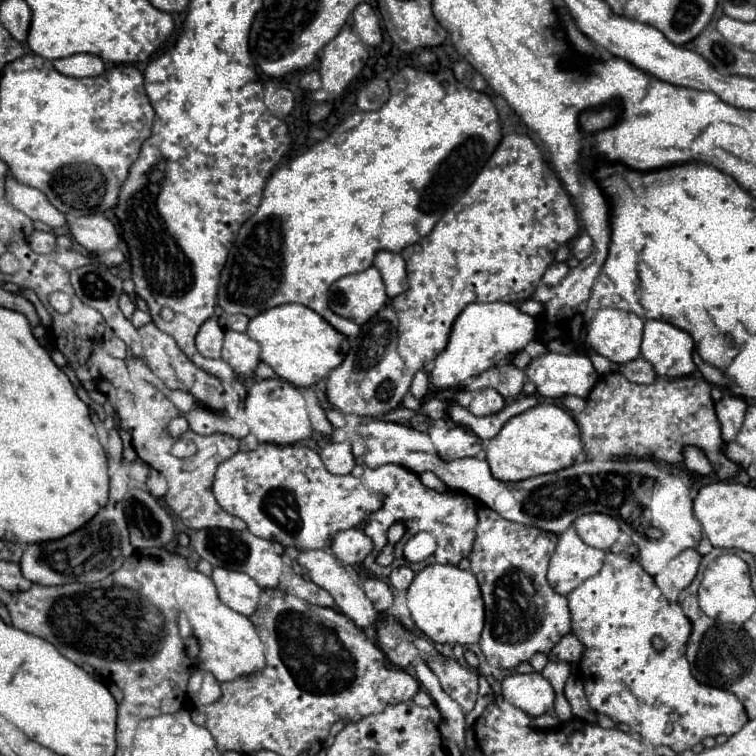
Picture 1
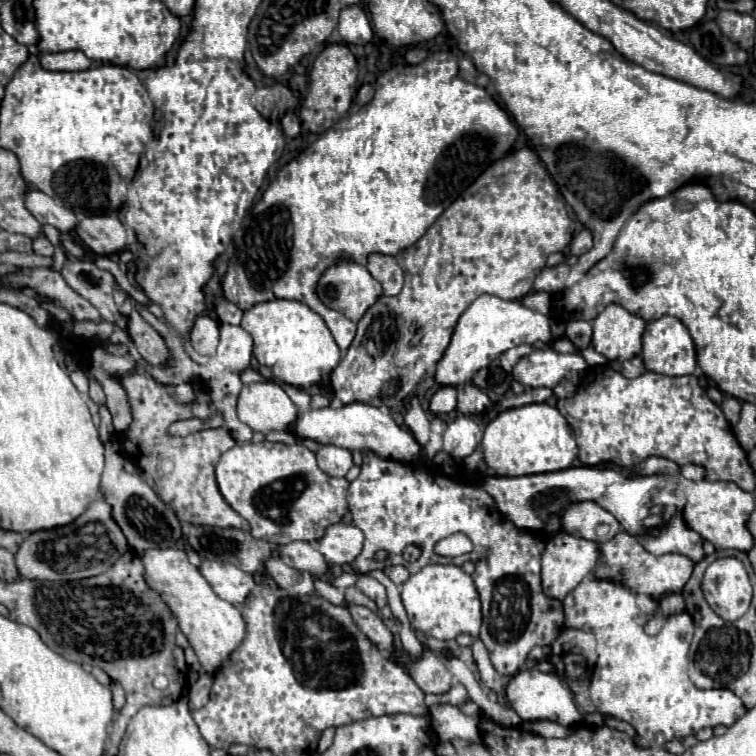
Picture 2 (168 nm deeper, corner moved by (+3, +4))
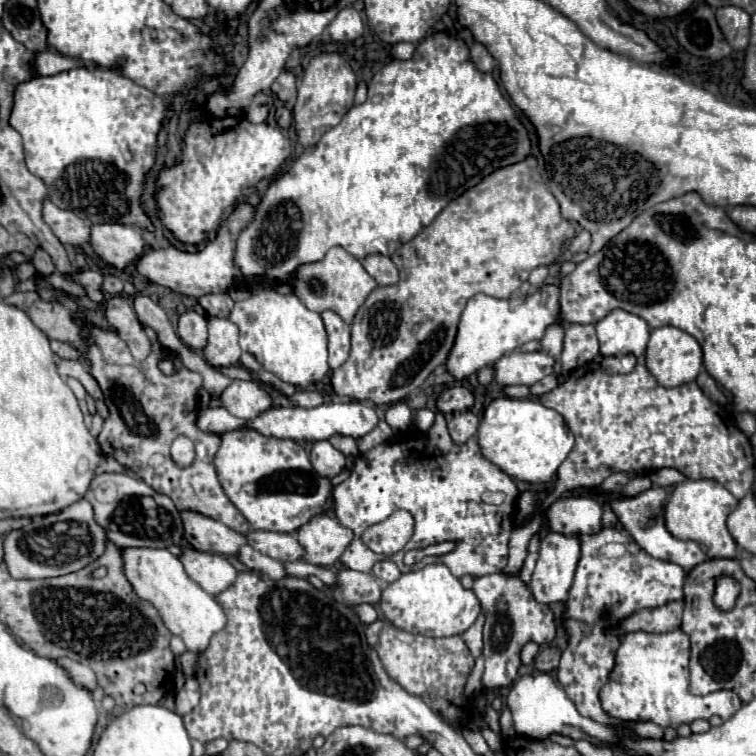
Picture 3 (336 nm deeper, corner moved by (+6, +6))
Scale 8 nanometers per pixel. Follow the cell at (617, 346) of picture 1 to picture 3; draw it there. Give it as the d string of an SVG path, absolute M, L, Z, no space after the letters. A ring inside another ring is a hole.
M611 311L595 323L601 355L629 355L641 357L649 341L649 325L639 315L629 311Z

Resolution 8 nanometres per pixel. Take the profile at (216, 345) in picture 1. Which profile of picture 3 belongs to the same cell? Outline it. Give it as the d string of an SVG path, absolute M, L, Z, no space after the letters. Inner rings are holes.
M187 311L179 317L177 335L185 345L189 345L195 351L203 351L207 343L207 319L197 315L195 311Z

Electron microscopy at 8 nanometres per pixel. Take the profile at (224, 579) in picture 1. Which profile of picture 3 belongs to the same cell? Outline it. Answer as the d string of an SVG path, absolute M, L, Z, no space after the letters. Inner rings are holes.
M183 549L183 555L179 557L185 565L187 575L199 583L201 589L205 589L209 595L219 595L225 589L229 589L239 571L221 555L217 553L201 553L195 549Z

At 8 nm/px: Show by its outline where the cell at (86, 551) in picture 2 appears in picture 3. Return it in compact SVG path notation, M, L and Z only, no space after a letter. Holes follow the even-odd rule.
M81 499L59 515L33 517L23 529L7 533L3 541L5 565L15 579L59 577L97 561L105 553L107 541L105 529L93 519L93 505L87 499Z

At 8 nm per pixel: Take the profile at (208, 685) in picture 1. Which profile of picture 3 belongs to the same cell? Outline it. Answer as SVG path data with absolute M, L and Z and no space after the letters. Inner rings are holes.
M189 677L189 679L185 681L185 685L183 685L183 689L181 689L181 691L177 693L177 697L175 697L177 713L179 713L179 715L189 713L193 707L197 707L199 697L201 697L201 693L199 693L199 683L197 683L197 679L195 679L195 677Z

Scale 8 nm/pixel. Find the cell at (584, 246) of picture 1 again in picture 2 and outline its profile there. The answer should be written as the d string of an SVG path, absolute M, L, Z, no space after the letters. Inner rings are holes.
M582 229L582 231L572 239L570 251L572 251L572 255L582 255L582 253L586 253L586 251L590 251L590 249L592 249L592 235L590 235L588 229Z

